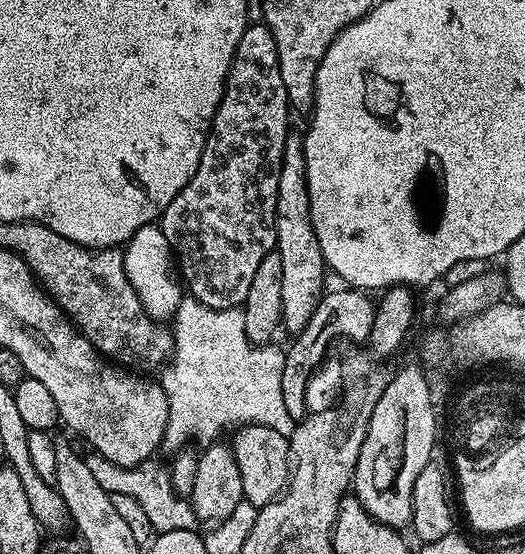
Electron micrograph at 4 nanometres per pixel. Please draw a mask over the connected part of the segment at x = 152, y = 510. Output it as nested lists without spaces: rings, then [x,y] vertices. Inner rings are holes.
[[[96,452],[90,453],[86,462],[103,490],[119,498],[133,498],[137,502],[156,533],[196,527],[197,521],[190,503],[184,497],[179,497],[172,488],[171,471],[166,463],[157,464],[157,461],[150,459],[141,468],[125,468],[109,462]]]

